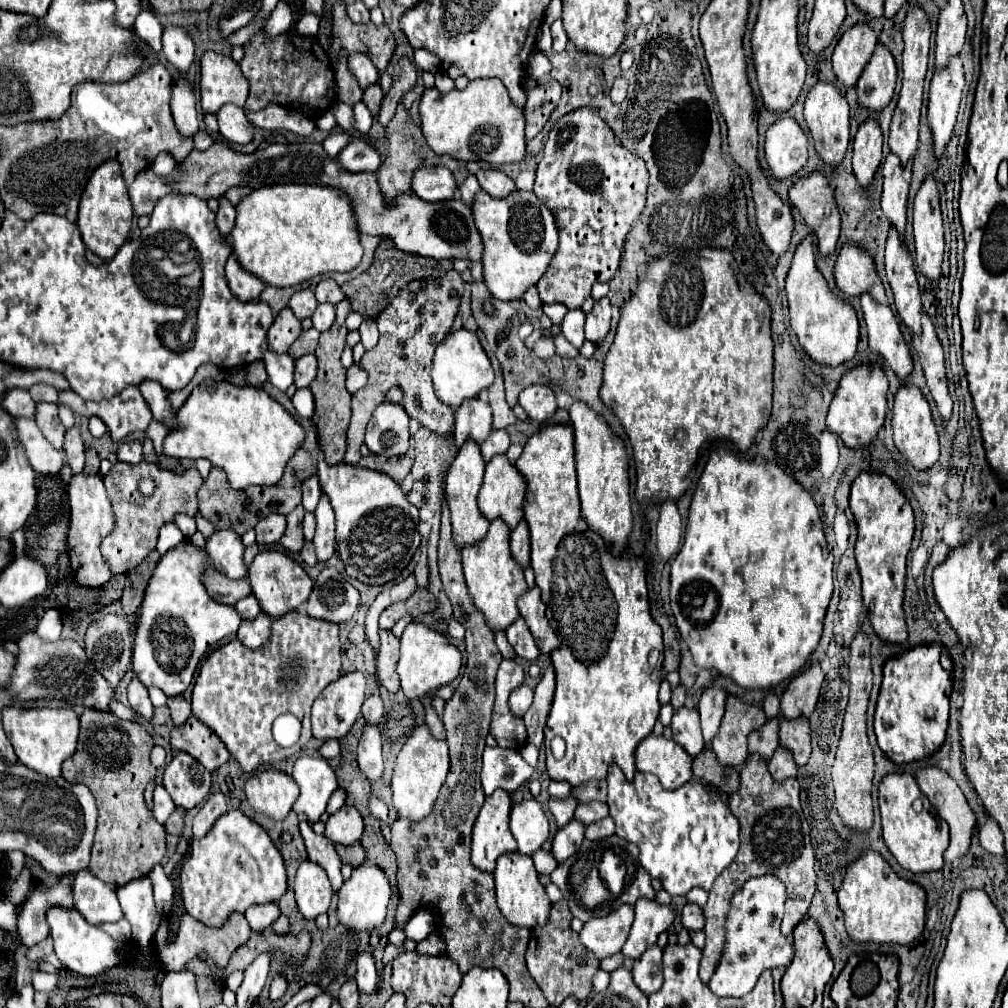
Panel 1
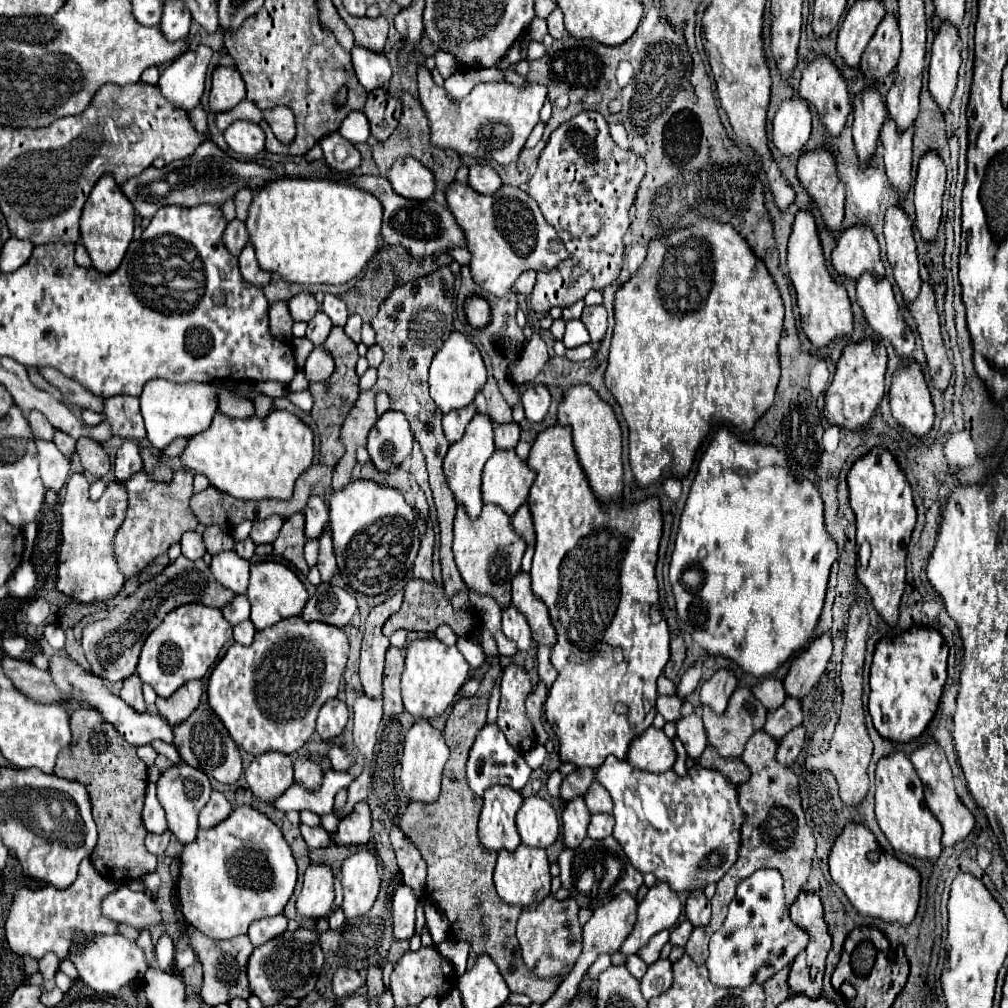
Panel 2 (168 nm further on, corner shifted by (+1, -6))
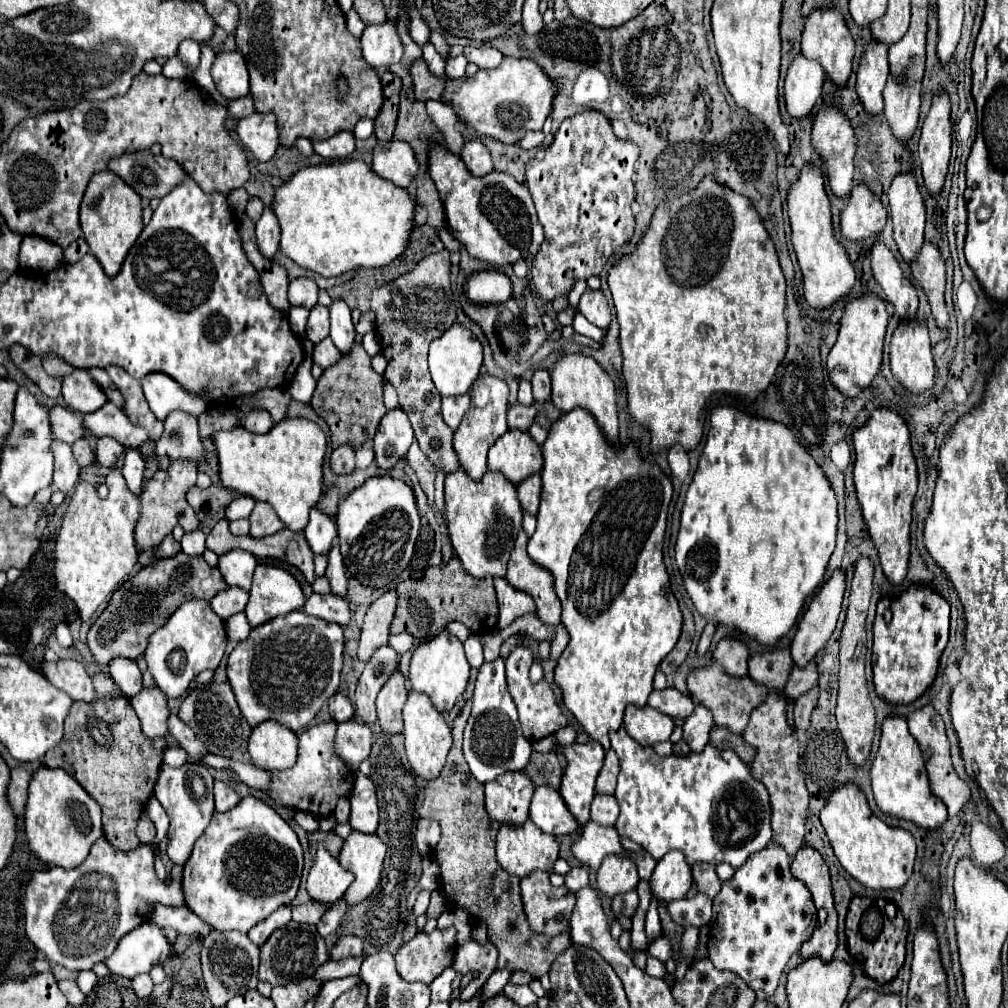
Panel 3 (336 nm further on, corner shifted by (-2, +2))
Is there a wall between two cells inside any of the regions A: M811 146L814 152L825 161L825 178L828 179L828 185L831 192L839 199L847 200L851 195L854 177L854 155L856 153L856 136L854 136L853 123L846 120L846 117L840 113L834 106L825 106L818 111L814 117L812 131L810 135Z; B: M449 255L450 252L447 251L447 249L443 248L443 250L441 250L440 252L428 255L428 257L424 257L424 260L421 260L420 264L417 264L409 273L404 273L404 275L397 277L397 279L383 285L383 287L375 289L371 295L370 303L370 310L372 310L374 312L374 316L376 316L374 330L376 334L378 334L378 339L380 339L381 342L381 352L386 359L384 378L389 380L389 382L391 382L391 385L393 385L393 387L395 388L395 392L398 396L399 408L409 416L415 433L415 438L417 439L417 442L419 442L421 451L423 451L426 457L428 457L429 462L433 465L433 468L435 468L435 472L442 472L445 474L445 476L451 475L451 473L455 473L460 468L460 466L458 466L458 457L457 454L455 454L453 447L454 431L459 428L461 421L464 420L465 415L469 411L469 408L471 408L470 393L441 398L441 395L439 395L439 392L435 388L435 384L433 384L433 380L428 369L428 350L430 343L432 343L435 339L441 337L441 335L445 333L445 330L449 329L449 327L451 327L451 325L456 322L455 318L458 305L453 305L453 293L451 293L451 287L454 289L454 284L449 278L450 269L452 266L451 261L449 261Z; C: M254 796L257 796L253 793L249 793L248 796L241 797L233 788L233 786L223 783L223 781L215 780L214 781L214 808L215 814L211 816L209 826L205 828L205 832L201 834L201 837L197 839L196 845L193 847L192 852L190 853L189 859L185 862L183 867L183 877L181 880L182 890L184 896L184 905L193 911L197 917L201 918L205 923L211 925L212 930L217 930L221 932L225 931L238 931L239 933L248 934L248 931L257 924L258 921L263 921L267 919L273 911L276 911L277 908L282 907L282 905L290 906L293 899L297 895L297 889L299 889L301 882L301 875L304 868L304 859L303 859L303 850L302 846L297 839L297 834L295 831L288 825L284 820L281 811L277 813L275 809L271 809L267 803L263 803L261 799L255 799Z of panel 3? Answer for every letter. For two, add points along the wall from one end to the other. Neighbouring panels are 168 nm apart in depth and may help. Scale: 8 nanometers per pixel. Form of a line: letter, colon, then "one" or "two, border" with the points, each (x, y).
A: one
B: two, border (442, 398), (440, 400), (440, 414), (442, 420), (453, 431)
C: two, border (243, 797), (225, 812), (216, 812)

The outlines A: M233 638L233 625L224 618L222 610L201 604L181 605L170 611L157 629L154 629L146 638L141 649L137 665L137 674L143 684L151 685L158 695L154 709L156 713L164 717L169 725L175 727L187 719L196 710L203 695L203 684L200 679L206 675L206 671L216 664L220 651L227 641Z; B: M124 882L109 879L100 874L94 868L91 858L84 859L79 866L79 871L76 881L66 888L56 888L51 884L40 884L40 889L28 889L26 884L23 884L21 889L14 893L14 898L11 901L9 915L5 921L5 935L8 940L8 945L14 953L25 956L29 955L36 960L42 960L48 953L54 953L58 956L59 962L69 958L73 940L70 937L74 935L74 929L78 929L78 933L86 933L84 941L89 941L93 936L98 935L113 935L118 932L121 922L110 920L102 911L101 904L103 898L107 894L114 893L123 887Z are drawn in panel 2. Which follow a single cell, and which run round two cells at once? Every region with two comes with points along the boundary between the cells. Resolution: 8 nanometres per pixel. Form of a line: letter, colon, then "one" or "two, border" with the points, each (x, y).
A: two, border (199, 679), (188, 680), (167, 697), (158, 697)
B: one

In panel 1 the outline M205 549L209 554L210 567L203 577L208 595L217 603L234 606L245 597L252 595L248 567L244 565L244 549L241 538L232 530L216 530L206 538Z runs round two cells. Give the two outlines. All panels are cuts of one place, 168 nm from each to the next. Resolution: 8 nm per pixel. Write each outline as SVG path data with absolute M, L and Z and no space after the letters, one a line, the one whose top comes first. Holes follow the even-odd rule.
M216 530L206 538L205 549L210 564L221 575L229 579L242 579L248 576L248 567L244 565L244 549L241 538L232 530Z
M212 565L206 570L203 581L208 595L217 603L234 606L240 599L252 595L248 576L239 580L229 579L221 575Z

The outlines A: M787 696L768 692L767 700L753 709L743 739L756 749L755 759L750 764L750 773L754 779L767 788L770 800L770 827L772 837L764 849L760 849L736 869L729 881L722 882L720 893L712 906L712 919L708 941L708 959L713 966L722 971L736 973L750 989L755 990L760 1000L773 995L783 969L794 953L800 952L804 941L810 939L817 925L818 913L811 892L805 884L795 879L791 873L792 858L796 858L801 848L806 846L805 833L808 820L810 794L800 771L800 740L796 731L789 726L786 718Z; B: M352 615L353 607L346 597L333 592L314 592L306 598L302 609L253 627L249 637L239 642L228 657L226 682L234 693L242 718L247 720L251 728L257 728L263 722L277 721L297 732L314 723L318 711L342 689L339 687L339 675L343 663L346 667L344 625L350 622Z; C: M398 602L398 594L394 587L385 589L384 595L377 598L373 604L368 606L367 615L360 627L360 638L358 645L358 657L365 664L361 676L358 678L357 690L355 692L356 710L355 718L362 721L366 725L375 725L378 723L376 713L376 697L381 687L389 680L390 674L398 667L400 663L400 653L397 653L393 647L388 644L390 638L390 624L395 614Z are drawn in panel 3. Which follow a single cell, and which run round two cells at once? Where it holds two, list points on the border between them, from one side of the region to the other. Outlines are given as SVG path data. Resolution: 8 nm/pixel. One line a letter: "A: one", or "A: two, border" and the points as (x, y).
A: two, border (770, 841), (772, 840), (777, 843), (791, 858)
B: two, border (301, 609), (311, 615), (336, 622), (343, 626)
C: two, border (388, 644), (381, 646), (366, 664)

